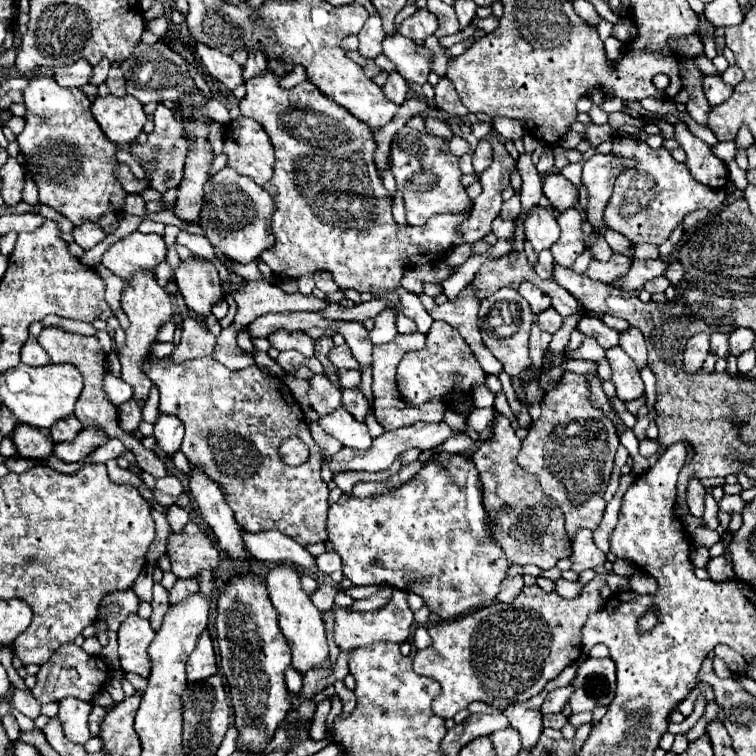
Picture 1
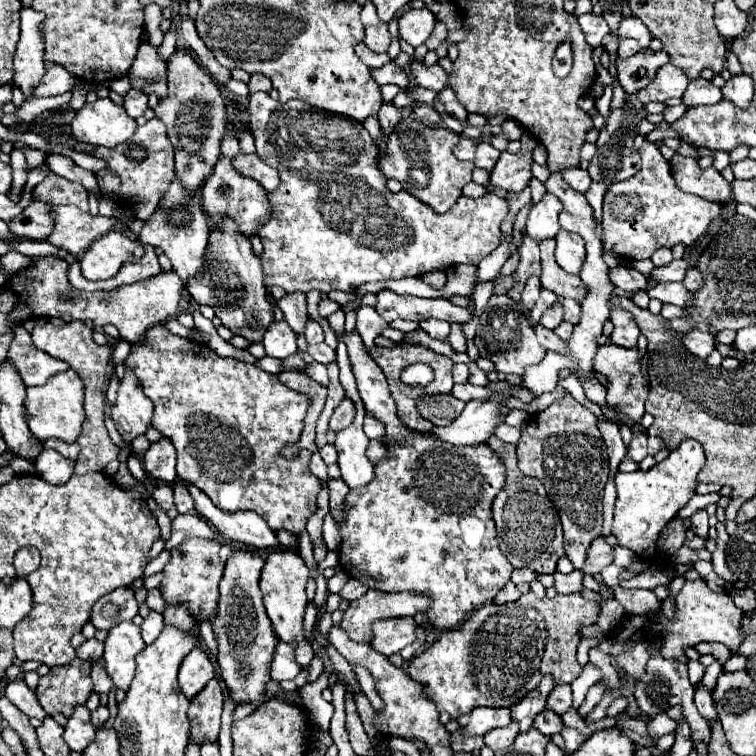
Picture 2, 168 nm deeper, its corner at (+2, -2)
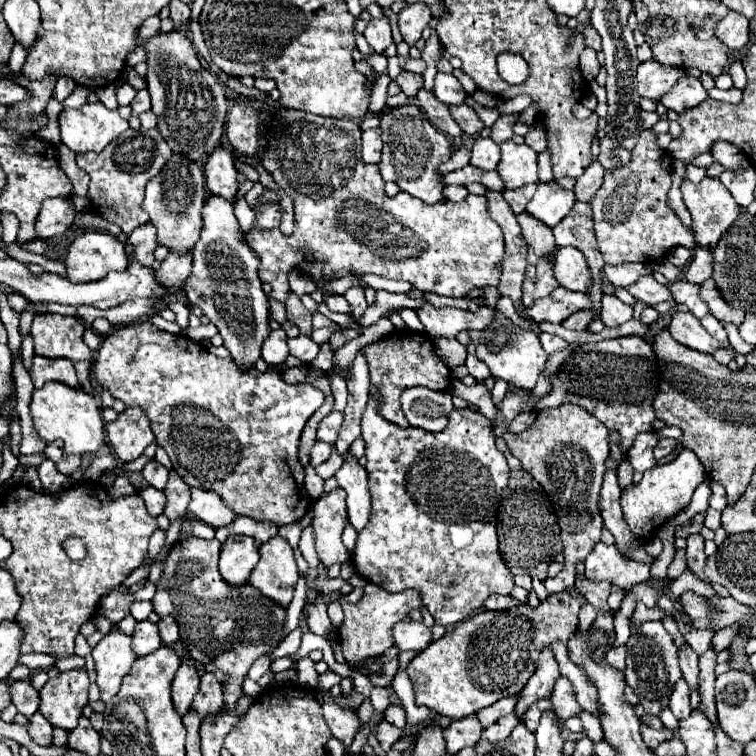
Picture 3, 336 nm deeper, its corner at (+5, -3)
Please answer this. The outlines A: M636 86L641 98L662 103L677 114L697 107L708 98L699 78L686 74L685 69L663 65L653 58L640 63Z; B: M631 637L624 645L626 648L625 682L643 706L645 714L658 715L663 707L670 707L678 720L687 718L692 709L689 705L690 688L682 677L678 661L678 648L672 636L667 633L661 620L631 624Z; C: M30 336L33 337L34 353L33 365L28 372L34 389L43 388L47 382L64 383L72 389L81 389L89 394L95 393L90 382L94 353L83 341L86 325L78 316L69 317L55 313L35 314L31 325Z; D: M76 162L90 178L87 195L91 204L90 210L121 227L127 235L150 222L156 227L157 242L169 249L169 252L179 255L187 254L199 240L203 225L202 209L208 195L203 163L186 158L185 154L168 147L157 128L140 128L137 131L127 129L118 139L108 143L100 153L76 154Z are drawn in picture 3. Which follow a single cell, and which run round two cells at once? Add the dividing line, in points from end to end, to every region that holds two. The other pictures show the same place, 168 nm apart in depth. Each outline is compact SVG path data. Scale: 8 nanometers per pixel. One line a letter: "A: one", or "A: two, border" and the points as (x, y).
A: two, border (686, 74), (671, 88), (659, 101)
B: two, border (681, 676), (672, 687), (668, 696), (668, 704)
C: two, border (35, 355), (39, 354), (50, 358), (68, 358), (75, 369), (78, 383), (82, 387)
D: two, border (174, 150), (162, 168), (145, 186), (142, 206), (150, 221)

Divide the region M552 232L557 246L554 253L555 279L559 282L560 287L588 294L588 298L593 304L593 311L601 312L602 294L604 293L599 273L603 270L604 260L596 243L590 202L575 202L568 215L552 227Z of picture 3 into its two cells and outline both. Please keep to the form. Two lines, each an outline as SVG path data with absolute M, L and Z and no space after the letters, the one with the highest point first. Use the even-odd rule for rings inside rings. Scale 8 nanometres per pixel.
M575 202L568 215L552 227L552 232L557 247L576 247L585 255L592 276L588 298L592 301L593 311L601 312L602 294L604 293L599 273L603 270L604 260L596 243L590 202Z
M557 247L554 253L554 276L560 287L588 294L592 276L585 255L576 247Z

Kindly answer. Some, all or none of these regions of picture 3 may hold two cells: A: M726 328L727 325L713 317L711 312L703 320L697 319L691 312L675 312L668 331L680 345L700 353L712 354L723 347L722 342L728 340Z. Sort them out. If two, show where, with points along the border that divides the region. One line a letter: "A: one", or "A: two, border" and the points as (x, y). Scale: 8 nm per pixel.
A: two, border (700, 320), (700, 324), (721, 342)

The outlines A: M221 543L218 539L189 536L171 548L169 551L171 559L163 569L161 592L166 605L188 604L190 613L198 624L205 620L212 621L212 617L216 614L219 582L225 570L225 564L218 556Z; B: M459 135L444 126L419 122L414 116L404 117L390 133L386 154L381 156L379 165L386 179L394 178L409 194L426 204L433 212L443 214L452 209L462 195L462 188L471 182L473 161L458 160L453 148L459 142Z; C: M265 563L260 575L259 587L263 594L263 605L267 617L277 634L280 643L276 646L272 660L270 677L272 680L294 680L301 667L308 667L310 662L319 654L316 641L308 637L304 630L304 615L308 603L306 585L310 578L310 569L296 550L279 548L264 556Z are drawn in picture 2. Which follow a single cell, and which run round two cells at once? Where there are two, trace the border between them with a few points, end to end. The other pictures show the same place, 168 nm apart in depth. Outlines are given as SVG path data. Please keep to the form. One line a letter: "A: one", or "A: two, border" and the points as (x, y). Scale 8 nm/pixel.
A: one
B: one
C: two, border (280, 641), (285, 641), (294, 648), (293, 659), (301, 666)

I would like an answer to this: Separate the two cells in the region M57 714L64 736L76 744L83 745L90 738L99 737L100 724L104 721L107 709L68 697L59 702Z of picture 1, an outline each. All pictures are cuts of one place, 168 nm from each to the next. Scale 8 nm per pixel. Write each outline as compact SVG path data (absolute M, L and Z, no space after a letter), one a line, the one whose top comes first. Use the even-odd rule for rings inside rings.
M74 697L59 702L57 718L68 740L83 745L93 737L89 730L89 714L92 708L91 702L84 702Z
M94 705L89 714L89 730L93 737L99 737L100 724L104 721L107 709Z

